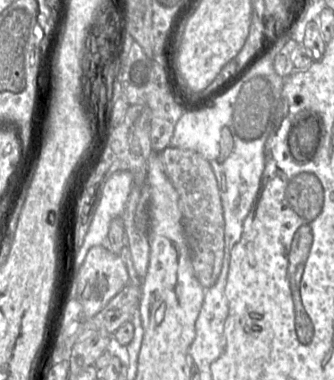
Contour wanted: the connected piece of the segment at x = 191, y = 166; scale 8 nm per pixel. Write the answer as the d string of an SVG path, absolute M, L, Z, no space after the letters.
M169 145L159 153L165 174L178 194L181 225L195 277L206 290L221 272L224 257L224 218L215 175L200 154Z

